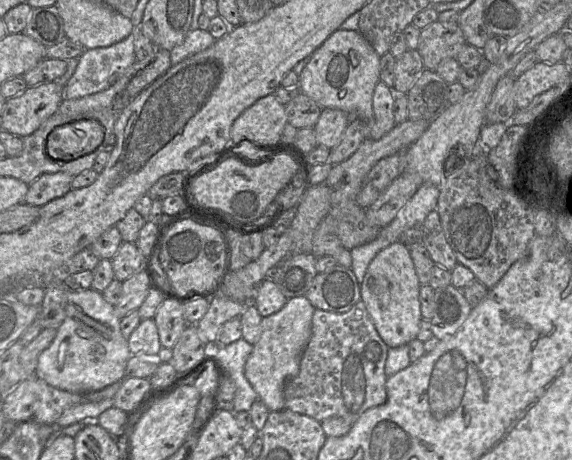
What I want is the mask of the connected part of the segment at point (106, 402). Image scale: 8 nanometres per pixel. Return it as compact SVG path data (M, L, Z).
M123 380L102 389L103 400L101 402L85 403L67 409L57 420L55 424L57 429L62 429L75 423L89 424L96 421L104 411L113 407L113 398L122 382Z

